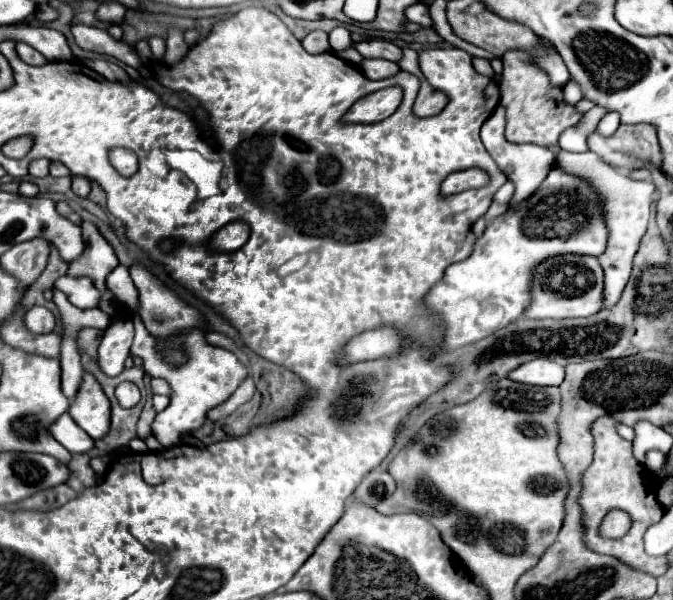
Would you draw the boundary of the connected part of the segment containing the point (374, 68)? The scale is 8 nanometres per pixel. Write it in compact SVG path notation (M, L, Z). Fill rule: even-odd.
M363 60L361 70L365 72L365 76L375 76L375 78L391 78L397 72L401 72L397 62L391 60Z

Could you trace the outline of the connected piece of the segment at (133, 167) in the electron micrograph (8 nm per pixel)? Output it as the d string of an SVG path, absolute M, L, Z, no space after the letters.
M123 148L109 150L109 162L123 176L131 176L137 172L137 156L129 150L123 150Z

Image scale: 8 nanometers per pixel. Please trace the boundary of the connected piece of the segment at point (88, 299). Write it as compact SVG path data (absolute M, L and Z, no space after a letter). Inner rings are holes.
M68 276L60 277L55 281L54 287L65 293L70 302L79 308L95 308L99 304L99 296L95 296L97 288L85 276L73 280Z

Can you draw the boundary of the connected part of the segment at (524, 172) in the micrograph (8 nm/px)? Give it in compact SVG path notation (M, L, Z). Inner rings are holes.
M498 105L493 114L485 121L481 128L481 140L487 148L487 152L491 154L491 158L497 162L497 166L503 170L503 174L515 184L515 194L509 202L509 206L517 206L523 200L527 200L529 196L533 196L533 192L541 186L541 182L545 180L545 176L549 174L549 170L553 168L553 152L545 146L537 146L537 144L513 144L505 138L506 110L502 105Z

